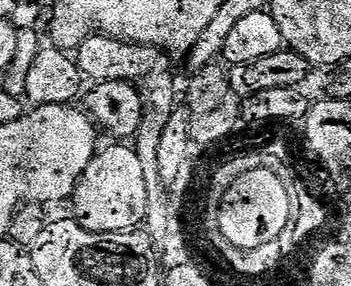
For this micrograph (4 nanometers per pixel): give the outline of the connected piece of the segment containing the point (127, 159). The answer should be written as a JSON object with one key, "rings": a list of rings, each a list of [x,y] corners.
{"rings":[[[114,144],[105,149],[103,147],[93,155],[89,165],[88,174],[83,174],[80,178],[84,186],[77,182],[80,192],[73,192],[70,200],[70,205],[74,208],[72,214],[78,223],[90,232],[104,232],[104,224],[108,226],[108,232],[114,232],[114,220],[118,220],[118,218],[120,218],[120,222],[122,222],[122,218],[126,218],[128,228],[141,225],[145,221],[148,198],[142,163],[140,163],[135,147],[124,144]]]}

